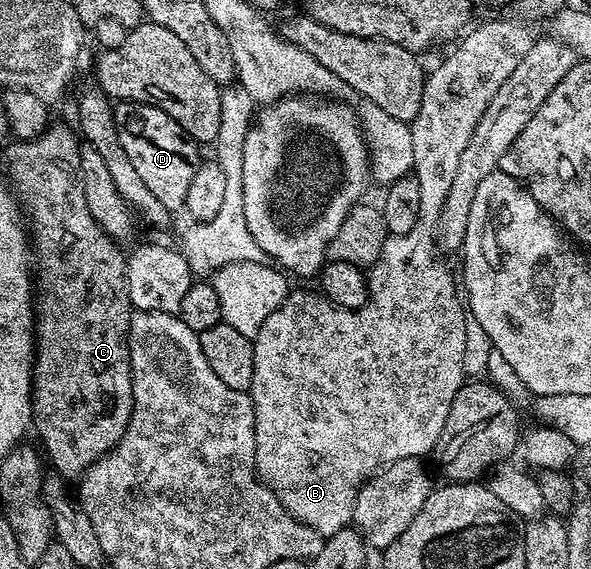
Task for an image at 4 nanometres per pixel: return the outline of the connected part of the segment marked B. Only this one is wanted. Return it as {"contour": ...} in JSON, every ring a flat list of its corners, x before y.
{"contour":[[500,18,497,22,488,22,485,26,478,27,477,30,471,30,469,29,459,39,460,47,433,74,431,71,425,77,422,108,418,108,418,116,410,123,414,140,412,174,418,180,419,187,417,223,405,235,389,234,388,239,382,244,382,252,378,260,367,271,368,302,357,310,347,310,334,305,329,298,325,298,323,293,315,289,314,291,293,289,284,299,284,303,274,312,270,312,270,316,266,316,266,324,258,328,258,336,252,339,254,384,250,397,254,408,254,432,256,433,256,477,274,492,274,496,278,496,286,512,293,514,296,521,301,522,303,526,314,528,319,534,325,536,338,532,353,521,352,513,356,507,358,492,373,474,392,462,403,458,423,459,424,454,430,453,431,450,433,453,437,449,442,436,442,428,446,424,446,416,450,412,450,404,454,404,454,396,462,389,466,381,462,356,466,356,466,320,469,315,458,293,457,279,456,282,452,279,447,264,436,255,436,242,432,237,435,236,436,225,440,222,440,209,446,204,449,205,450,183,454,181,458,160,462,157,466,144,470,144,470,136,474,136,474,128,478,128,478,120,482,120,482,112,486,112,490,100,494,100,498,88,502,88,510,72,518,68,522,56,530,52,534,41,534,33,532,34,530,27,519,26,518,23,511,22,508,18]]}

